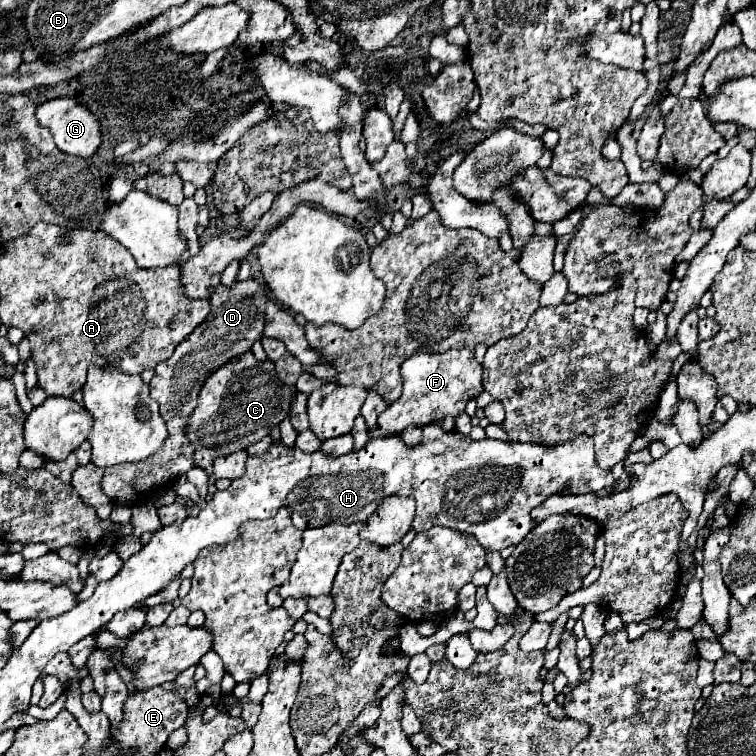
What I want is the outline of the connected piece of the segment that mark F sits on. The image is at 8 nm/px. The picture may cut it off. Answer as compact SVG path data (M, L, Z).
M466 347L448 349L446 353L414 353L402 363L402 395L378 415L378 427L400 433L410 425L424 427L434 417L458 417L470 399L476 399L482 387L482 369L474 359L474 353Z

